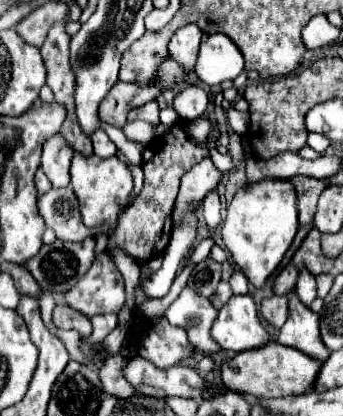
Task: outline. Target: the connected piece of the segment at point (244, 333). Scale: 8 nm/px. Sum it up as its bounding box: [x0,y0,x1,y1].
[211,294,269,352]

